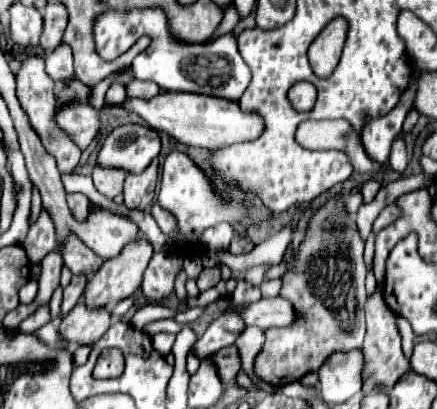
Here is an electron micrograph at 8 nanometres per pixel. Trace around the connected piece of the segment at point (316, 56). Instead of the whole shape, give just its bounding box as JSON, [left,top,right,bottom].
[308,17,348,77]

